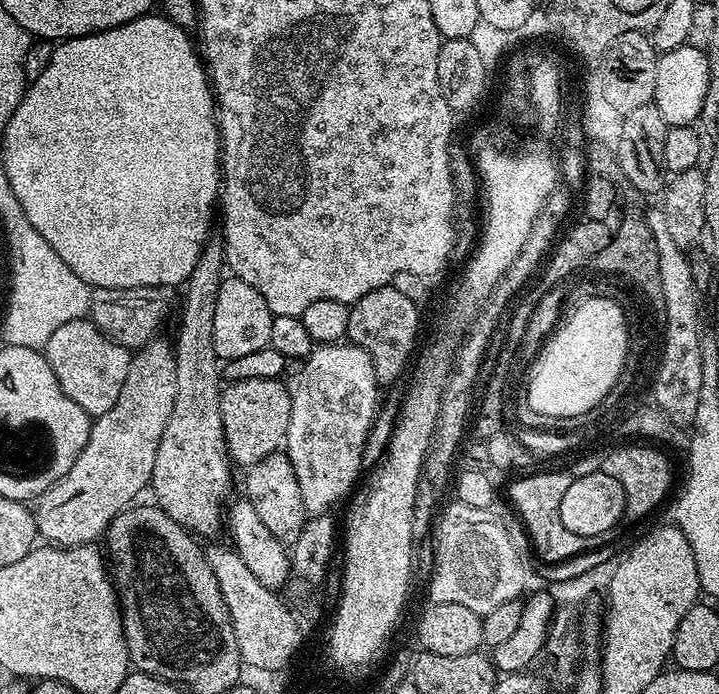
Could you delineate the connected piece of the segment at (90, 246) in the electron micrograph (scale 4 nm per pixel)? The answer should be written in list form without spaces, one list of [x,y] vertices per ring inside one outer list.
[[[163,14],[139,16],[117,28],[91,32],[88,36],[75,36],[73,40],[61,40],[53,47],[46,70],[38,74],[25,87],[24,96],[18,102],[10,122],[2,133],[6,178],[10,178],[10,190],[22,206],[30,226],[54,246],[54,254],[92,288],[159,288],[169,290],[183,285],[188,279],[198,254],[202,254],[212,228],[212,207],[217,207],[222,196],[222,149],[218,109],[212,85],[208,78],[205,61],[197,45],[185,29]]]

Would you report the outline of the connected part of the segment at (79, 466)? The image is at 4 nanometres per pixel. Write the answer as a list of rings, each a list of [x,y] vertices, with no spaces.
[[[154,338],[132,352],[118,402],[93,419],[90,438],[82,446],[82,454],[74,458],[74,466],[35,501],[36,530],[41,541],[62,548],[99,541],[113,518],[131,508],[139,497],[136,495],[151,485],[158,442],[170,420],[170,410],[174,410],[174,394],[178,394],[176,349],[160,339]]]

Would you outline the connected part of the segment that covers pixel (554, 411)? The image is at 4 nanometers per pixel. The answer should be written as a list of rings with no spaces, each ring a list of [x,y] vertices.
[[[592,300],[592,304],[584,304],[580,307],[580,312],[575,312],[572,320],[568,320],[568,328],[553,332],[544,340],[538,358],[533,362],[531,385],[526,389],[526,401],[535,411],[552,415],[556,420],[586,415],[589,410],[602,403],[614,386],[618,373],[624,367],[629,339],[624,320],[620,320],[620,312],[616,312],[612,304],[604,304],[604,300]]]

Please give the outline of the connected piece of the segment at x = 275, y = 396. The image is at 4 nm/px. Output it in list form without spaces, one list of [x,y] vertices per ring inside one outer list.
[[[246,378],[231,381],[221,391],[222,430],[233,465],[251,466],[262,462],[262,458],[283,445],[286,430],[290,426],[292,405],[292,393],[289,385],[284,385],[284,382],[280,378]]]

